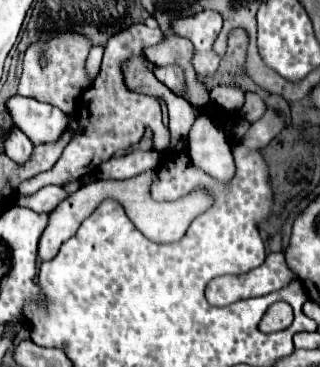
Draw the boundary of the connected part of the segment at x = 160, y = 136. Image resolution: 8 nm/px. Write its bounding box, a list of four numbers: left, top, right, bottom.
[18,24,170,194]

